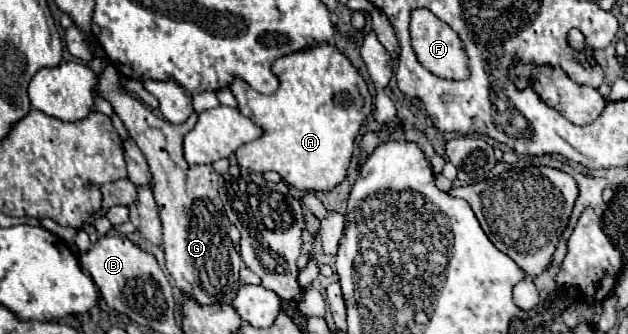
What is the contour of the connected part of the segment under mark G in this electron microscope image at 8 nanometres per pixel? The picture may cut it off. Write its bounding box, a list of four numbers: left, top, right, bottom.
[98,65,240,307]

